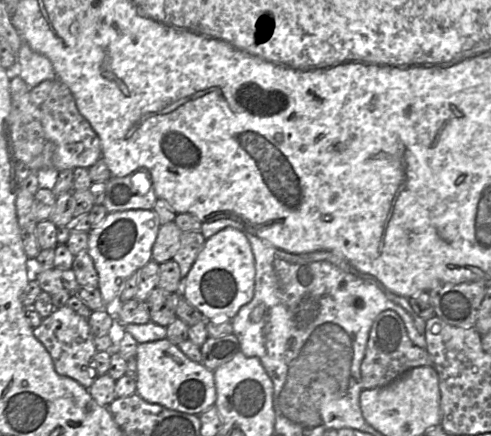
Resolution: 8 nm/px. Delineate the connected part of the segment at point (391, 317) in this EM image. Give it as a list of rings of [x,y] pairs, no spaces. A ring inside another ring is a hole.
[[[385,310],[377,315],[369,331],[365,354],[360,366],[363,389],[387,386],[415,367],[432,365],[433,362],[427,350],[413,344],[408,337],[403,320],[395,311]]]

